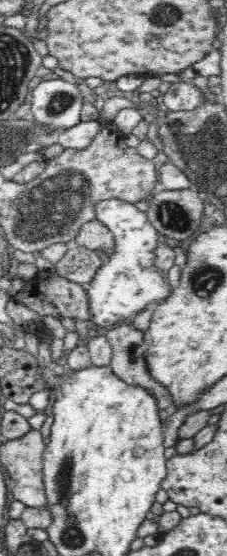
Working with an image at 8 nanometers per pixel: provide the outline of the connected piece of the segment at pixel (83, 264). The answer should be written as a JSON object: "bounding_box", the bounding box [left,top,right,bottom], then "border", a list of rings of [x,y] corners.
{"bounding_box":[54,245,101,285],"border":[[[73,245],[61,259],[55,263],[54,273],[78,284],[86,285],[93,281],[95,273],[101,267],[101,258],[95,251]]]}

